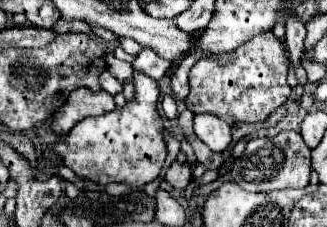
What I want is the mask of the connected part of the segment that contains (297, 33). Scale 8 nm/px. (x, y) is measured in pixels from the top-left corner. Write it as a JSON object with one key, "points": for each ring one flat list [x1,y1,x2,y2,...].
{"points":[[289,16,287,20,287,46,291,52,291,62,297,66,301,52,303,52,303,40,305,40,305,24,297,16]]}

